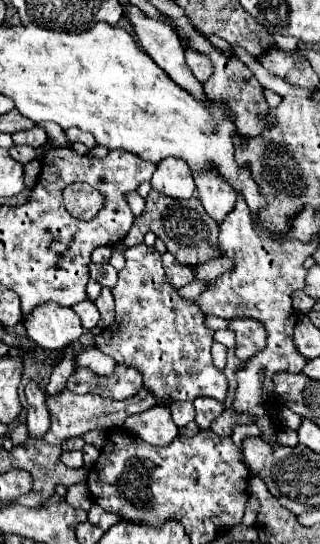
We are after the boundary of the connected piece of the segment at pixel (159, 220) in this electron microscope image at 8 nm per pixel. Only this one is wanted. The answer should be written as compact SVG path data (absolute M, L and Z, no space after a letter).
M152 189L146 197L144 213L136 217L132 229L128 231L128 235L124 239L124 245L134 247L134 245L142 243L142 239L148 231L152 231L158 239L162 239L166 243L168 251L184 265L198 265L198 263L206 263L210 259L222 257L222 251L218 249L220 225L204 211L198 197L174 199L174 197L166 197L164 193L158 193Z

